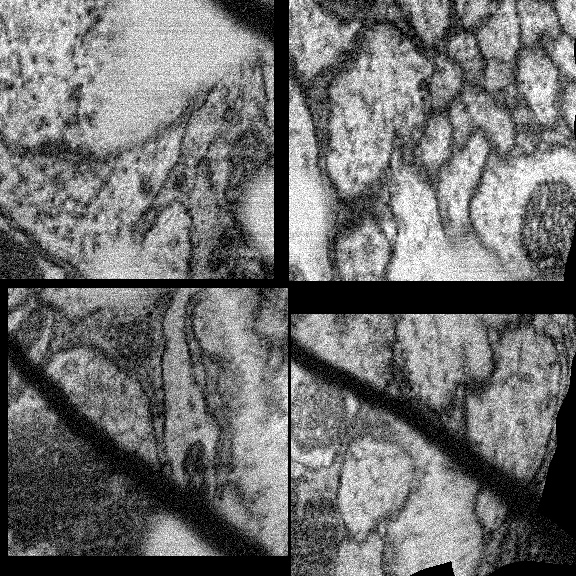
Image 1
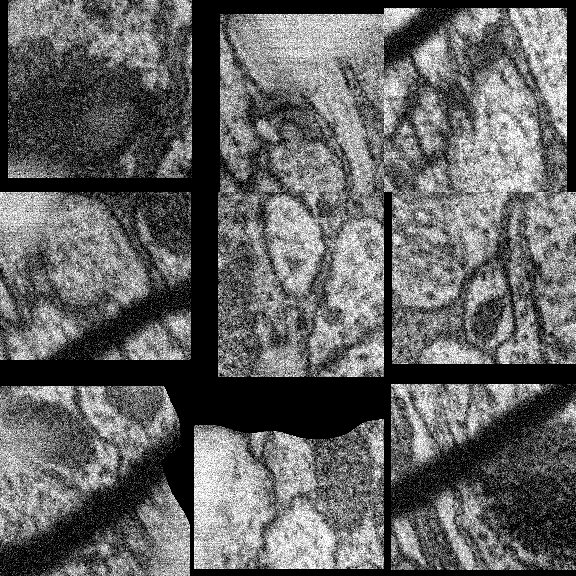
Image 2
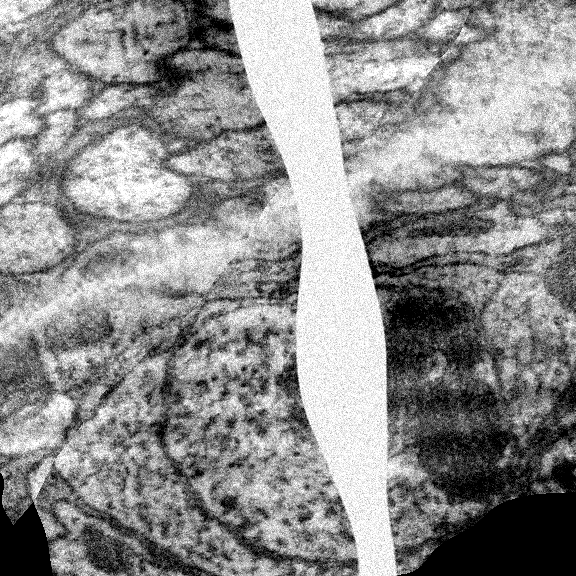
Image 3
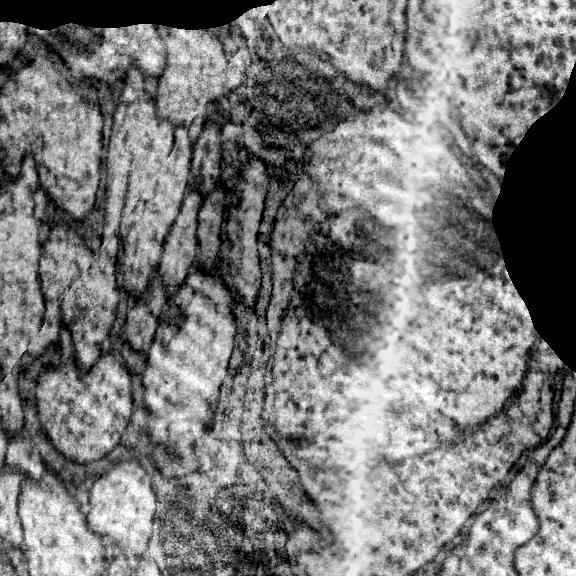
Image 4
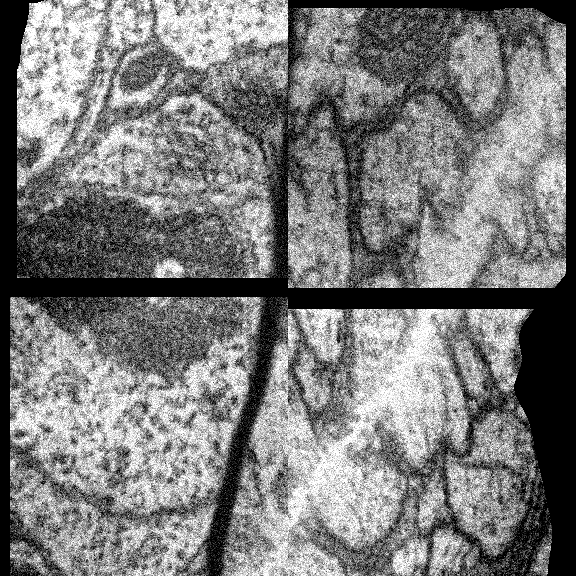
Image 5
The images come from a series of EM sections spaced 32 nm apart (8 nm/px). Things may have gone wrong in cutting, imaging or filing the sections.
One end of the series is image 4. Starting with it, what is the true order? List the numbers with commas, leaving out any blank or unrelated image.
4, 3, 5, 1, 2

